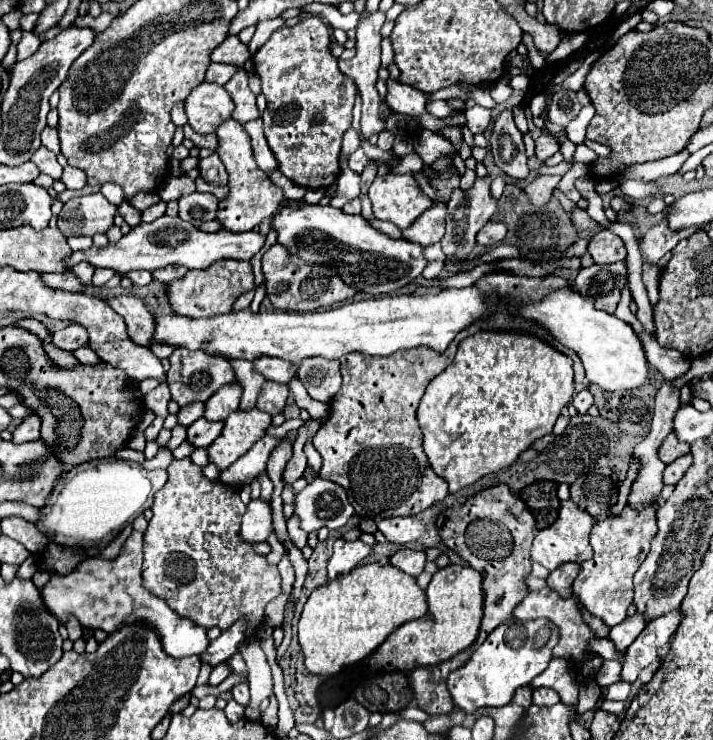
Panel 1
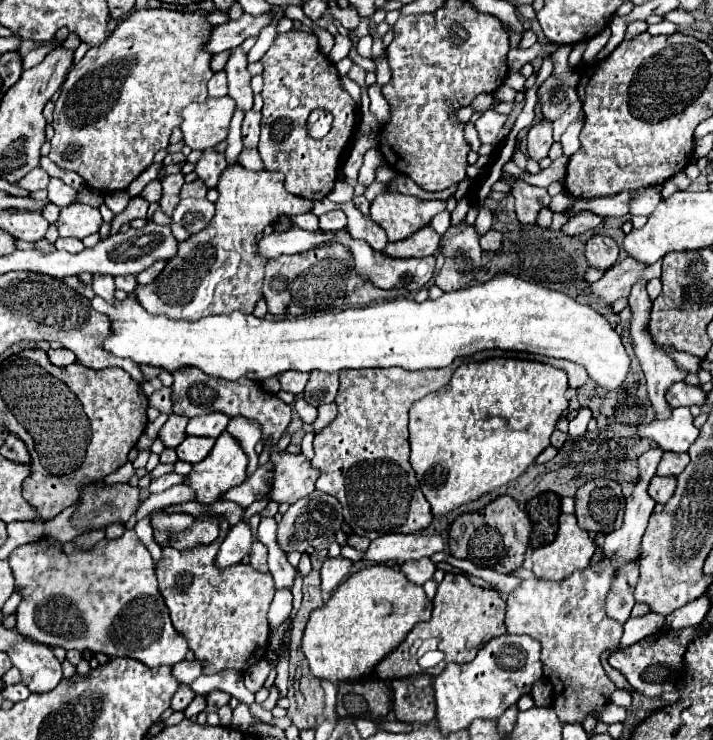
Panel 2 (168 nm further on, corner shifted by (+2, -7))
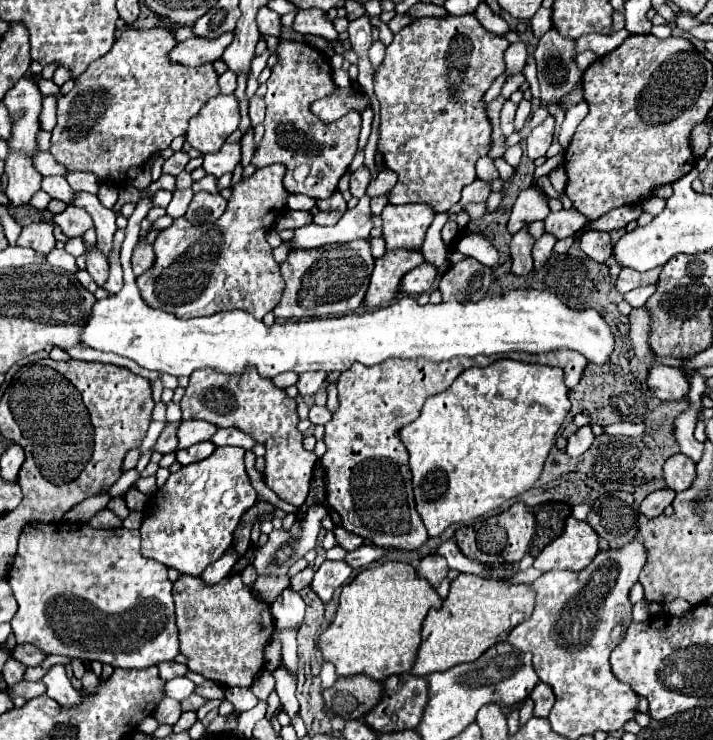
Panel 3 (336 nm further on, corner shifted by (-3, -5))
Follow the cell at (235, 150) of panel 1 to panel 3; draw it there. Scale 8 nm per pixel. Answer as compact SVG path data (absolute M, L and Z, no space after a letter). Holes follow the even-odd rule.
M271 164L239 180L231 188L225 214L215 226L207 226L201 232L191 232L191 224L185 218L177 218L153 244L155 266L137 278L141 298L151 308L171 312L179 318L211 316L221 310L241 308L261 320L273 310L283 292L283 278L265 234L287 206L289 192L283 186L283 178L285 166Z

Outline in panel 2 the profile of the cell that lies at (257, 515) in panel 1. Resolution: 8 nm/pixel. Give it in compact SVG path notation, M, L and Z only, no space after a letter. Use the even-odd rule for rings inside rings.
M240 520L234 528L230 528L228 536L224 538L220 550L218 550L218 556L216 556L216 568L224 570L228 566L234 566L238 562L242 562L244 556L250 554L250 548L252 548L252 532L250 532L250 526Z

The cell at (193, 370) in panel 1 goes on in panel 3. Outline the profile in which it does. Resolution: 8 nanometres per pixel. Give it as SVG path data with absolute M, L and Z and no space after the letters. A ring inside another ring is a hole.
M195 370L189 376L189 386L181 400L183 420L207 420L221 428L235 426L247 432L253 440L267 448L265 454L265 482L285 502L301 508L307 500L317 456L303 448L303 434L297 430L297 402L275 388L269 378L249 370L243 378L215 374L211 370Z

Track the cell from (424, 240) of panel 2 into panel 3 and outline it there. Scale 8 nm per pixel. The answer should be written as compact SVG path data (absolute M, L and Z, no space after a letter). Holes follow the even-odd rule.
M401 248L387 250L385 256L375 260L375 270L371 274L371 284L367 290L365 306L375 308L395 298L403 274L407 274L407 270L423 262L425 258L421 250L401 250Z

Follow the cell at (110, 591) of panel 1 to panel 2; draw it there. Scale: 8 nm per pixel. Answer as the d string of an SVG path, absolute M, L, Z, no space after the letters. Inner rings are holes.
M126 530L114 540L104 538L90 550L84 550L74 542L60 544L50 538L42 538L16 548L8 558L8 564L16 578L14 590L22 596L16 608L16 630L24 638L34 640L36 644L46 644L48 648L60 646L64 650L100 652L108 658L132 658L140 660L148 668L160 664L174 666L184 660L188 652L186 638L182 638L170 622L168 608L158 590L154 572L156 564L134 530Z

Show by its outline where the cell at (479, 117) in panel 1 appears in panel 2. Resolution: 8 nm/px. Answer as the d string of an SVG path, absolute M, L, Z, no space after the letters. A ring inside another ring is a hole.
M486 110L486 112L474 122L482 144L492 144L492 142L496 142L496 136L498 136L498 132L502 130L504 122L506 122L506 116L504 116L504 114L500 114L500 112L496 112L496 110Z

